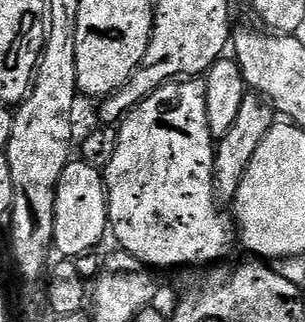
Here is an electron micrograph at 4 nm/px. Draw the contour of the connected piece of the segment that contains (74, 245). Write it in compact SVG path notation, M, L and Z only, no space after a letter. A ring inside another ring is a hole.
M71 159L71 161L66 164L64 167L64 171L60 175L60 179L58 180L58 186L56 187L56 203L54 204L54 249L57 250L63 258L66 259L82 259L82 256L85 255L89 249L94 249L98 244L102 241L102 236L107 236L108 226L110 225L110 208L108 207L108 203L106 202L106 178L104 176L103 170L96 166L90 165L88 162L83 159Z

